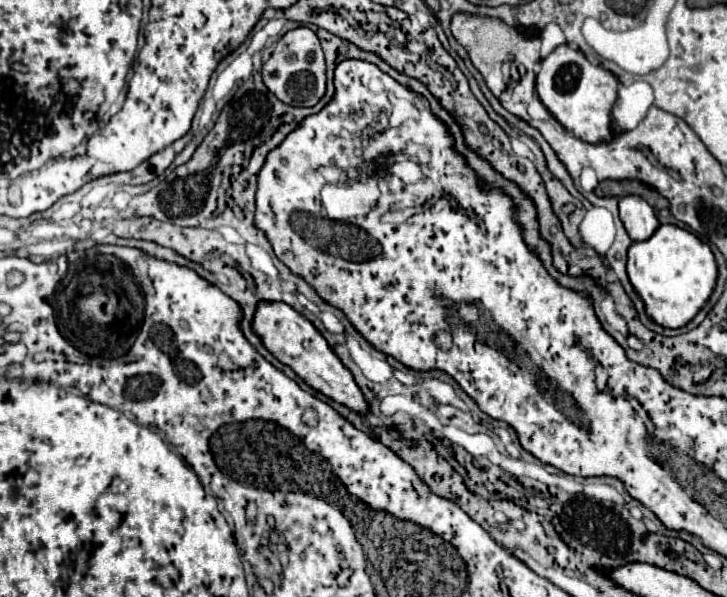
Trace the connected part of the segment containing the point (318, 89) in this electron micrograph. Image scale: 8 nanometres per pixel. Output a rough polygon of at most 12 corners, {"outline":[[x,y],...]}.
{"outline":[[308,26],[288,30],[262,66],[290,106],[326,92],[326,64]]}

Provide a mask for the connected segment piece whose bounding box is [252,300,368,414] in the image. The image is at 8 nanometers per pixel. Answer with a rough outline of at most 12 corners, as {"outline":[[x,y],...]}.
{"outline":[[260,300],[252,330],[310,388],[364,414],[350,370],[292,306]]}

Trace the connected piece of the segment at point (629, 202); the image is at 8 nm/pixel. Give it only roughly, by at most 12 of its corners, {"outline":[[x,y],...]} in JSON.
{"outline":[[640,196],[620,198],[620,220],[636,242],[660,226]]}

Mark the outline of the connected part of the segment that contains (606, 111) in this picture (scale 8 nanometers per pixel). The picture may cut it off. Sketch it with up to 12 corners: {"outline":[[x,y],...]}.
{"outline":[[580,50],[542,60],[536,92],[576,138],[614,138],[620,80]]}

